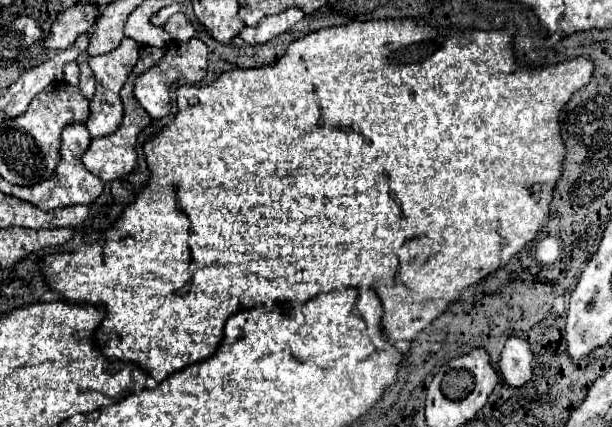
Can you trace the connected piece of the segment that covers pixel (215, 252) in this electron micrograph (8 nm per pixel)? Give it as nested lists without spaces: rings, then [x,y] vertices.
[[[368,20],[368,22],[354,22],[350,26],[342,26],[342,28],[322,28],[318,32],[312,32],[304,38],[294,40],[286,54],[270,66],[262,66],[262,68],[236,68],[236,70],[228,70],[224,74],[220,74],[218,80],[214,80],[212,84],[206,86],[178,86],[176,90],[176,102],[178,102],[178,114],[174,116],[174,120],[164,126],[162,130],[158,130],[152,138],[148,138],[148,142],[144,144],[144,154],[146,154],[146,162],[148,162],[148,170],[150,170],[150,178],[148,184],[142,186],[142,190],[136,194],[136,200],[124,208],[124,212],[120,214],[120,218],[92,244],[84,246],[82,250],[76,252],[64,252],[64,254],[50,254],[44,260],[38,262],[40,274],[46,278],[46,284],[50,290],[60,294],[60,300],[70,302],[70,304],[90,304],[90,306],[100,306],[106,308],[106,316],[100,322],[100,326],[94,330],[92,340],[96,350],[100,350],[102,356],[106,356],[108,360],[124,360],[124,362],[134,362],[138,364],[138,368],[142,368],[146,374],[150,374],[152,378],[156,378],[156,382],[162,382],[168,374],[182,370],[184,366],[190,366],[194,362],[206,360],[208,356],[214,354],[214,350],[218,348],[220,340],[222,340],[222,332],[224,332],[224,322],[236,314],[238,310],[248,310],[252,306],[258,304],[280,304],[280,302],[290,302],[290,304],[302,304],[308,302],[310,298],[318,296],[320,293],[332,290],[340,290],[340,288],[372,288],[376,290],[376,294],[382,300],[384,306],[384,314],[382,314],[382,332],[386,334],[386,338],[396,344],[396,342],[410,342],[412,338],[416,338],[416,334],[420,330],[424,330],[436,316],[440,316],[448,304],[452,300],[458,298],[458,294],[480,282],[484,276],[488,276],[490,272],[494,272],[496,268],[504,266],[516,252],[520,252],[524,248],[526,242],[530,242],[538,230],[544,226],[546,218],[548,218],[548,204],[550,204],[550,196],[552,196],[552,188],[556,184],[556,180],[562,174],[562,160],[564,160],[564,144],[560,138],[560,128],[558,128],[558,112],[562,110],[562,106],[570,100],[570,96],[574,92],[578,92],[584,84],[590,82],[592,70],[594,70],[594,62],[578,56],[572,60],[566,60],[558,66],[546,66],[546,68],[520,68],[514,62],[512,56],[512,28],[504,28],[504,30],[490,30],[490,32],[482,32],[482,30],[474,30],[474,32],[436,32],[434,28],[430,28],[426,22],[418,22],[418,20]]]

